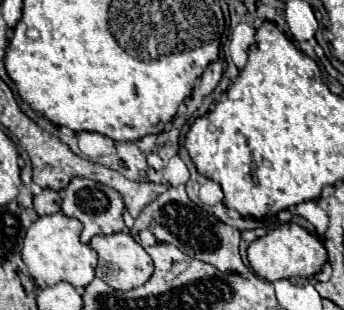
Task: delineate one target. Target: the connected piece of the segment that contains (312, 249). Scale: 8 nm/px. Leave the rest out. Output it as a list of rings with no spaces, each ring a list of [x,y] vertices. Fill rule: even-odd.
[[[296,223],[280,225],[268,235],[256,239],[254,243],[250,243],[246,255],[254,273],[268,281],[290,279],[290,277],[310,277],[318,273],[322,265],[328,261],[328,253],[324,251],[322,241],[316,235],[310,235],[306,229],[302,229]]]

